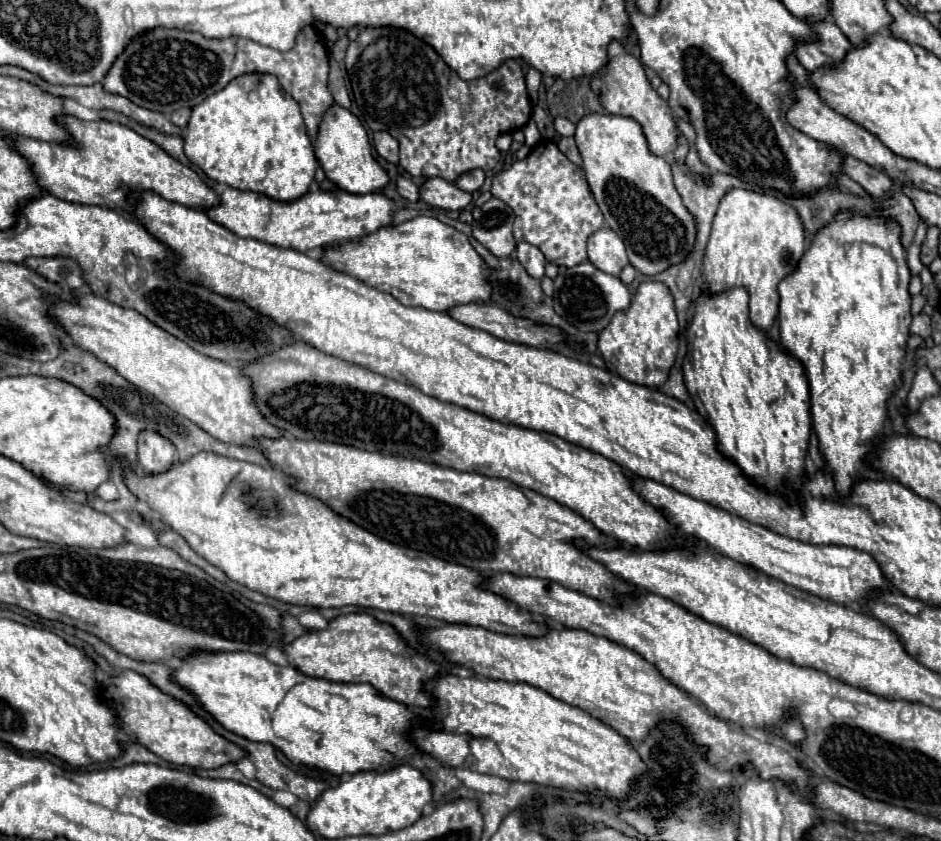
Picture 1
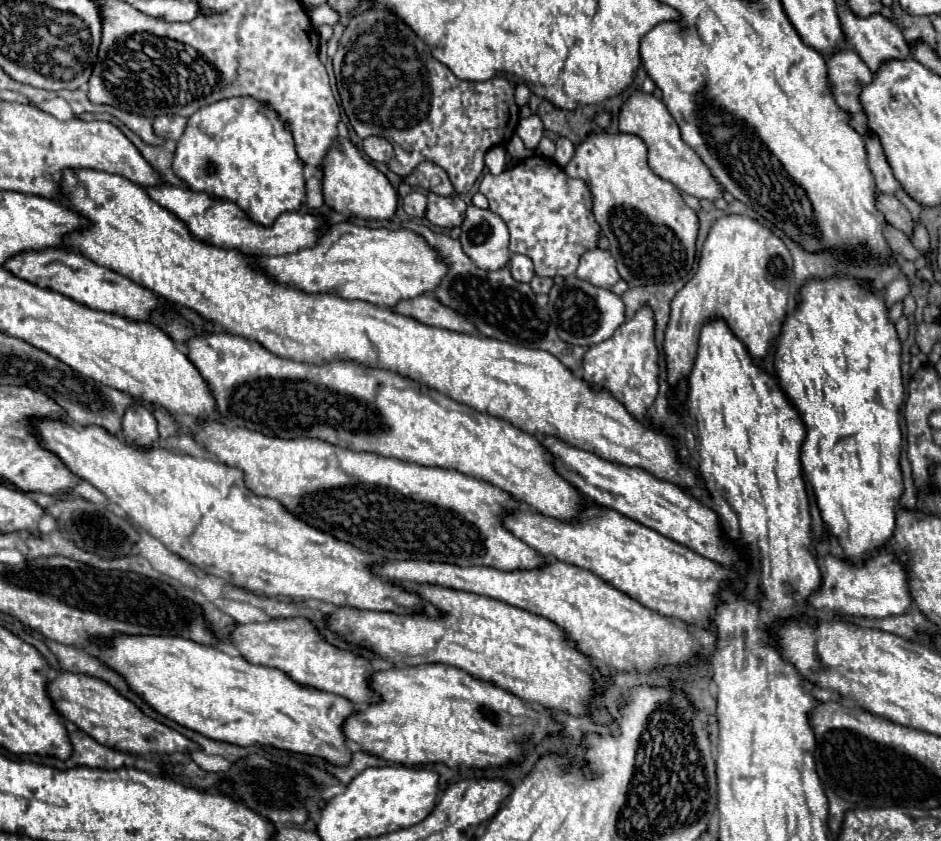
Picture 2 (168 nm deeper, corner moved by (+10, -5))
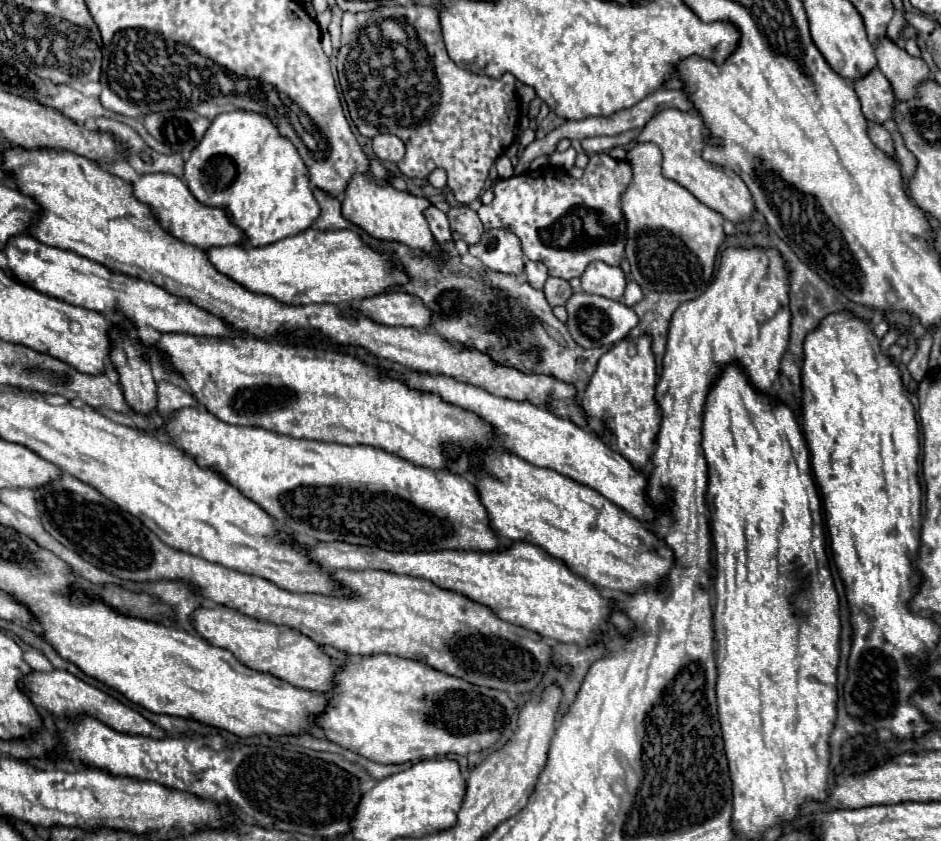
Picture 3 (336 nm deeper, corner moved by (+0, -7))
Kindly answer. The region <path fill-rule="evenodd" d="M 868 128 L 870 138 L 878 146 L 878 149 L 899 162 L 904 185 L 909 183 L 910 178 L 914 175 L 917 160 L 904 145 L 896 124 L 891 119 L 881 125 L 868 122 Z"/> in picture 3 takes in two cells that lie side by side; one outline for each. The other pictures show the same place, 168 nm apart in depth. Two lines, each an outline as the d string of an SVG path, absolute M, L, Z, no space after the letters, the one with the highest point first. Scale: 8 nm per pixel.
M890 119L881 124L884 129L888 130L892 135L895 144L897 162L900 164L900 170L904 185L909 183L910 178L914 175L917 160L910 151L907 150L906 145L902 141L902 135L899 134L896 124Z
M868 122L868 128L870 138L878 146L878 149L882 150L886 156L895 159L895 144L890 132L884 129L882 125L874 122Z

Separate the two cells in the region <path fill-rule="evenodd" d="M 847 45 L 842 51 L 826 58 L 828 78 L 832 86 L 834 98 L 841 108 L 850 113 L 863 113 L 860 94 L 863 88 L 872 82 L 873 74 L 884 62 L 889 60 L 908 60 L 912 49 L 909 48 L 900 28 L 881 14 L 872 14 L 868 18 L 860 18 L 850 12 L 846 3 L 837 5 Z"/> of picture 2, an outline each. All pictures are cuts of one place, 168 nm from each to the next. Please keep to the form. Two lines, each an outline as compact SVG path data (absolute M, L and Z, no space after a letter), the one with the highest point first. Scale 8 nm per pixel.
M846 3L837 5L838 13L842 23L842 28L846 36L847 47L852 48L866 63L868 69L873 74L878 72L878 69L884 62L889 60L908 60L911 57L912 49L909 48L900 28L890 19L884 18L881 14L872 14L868 18L860 18L850 12Z
M845 47L826 58L828 78L834 98L841 108L850 113L863 113L860 94L872 82L873 73L855 50Z

